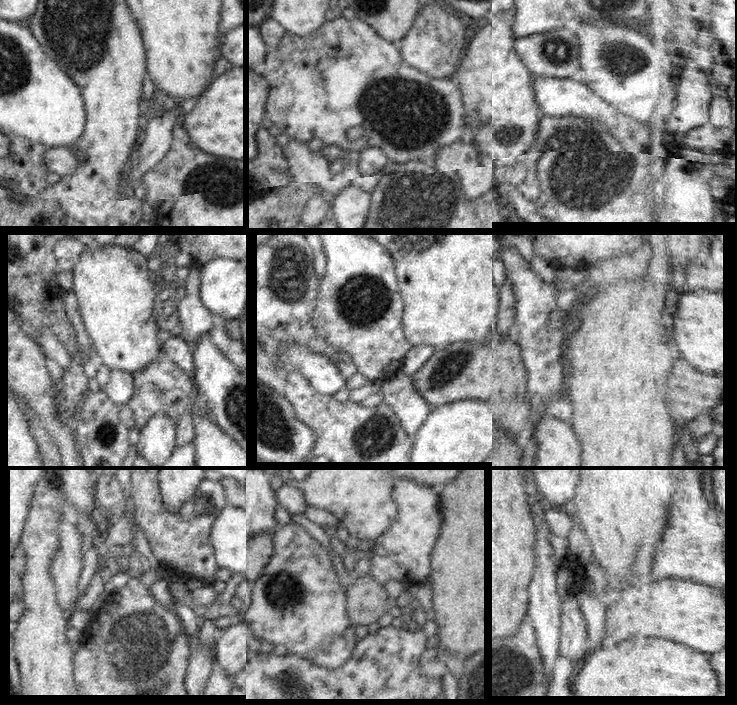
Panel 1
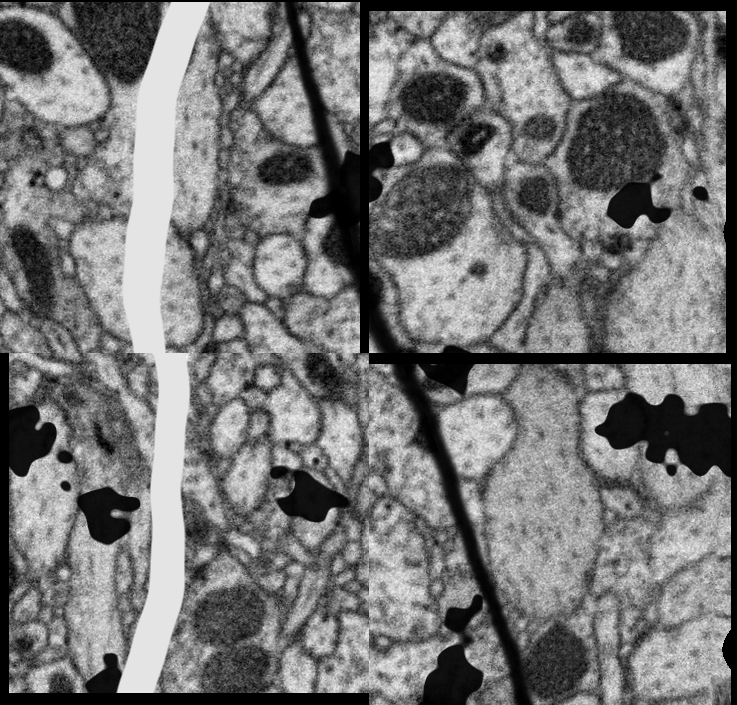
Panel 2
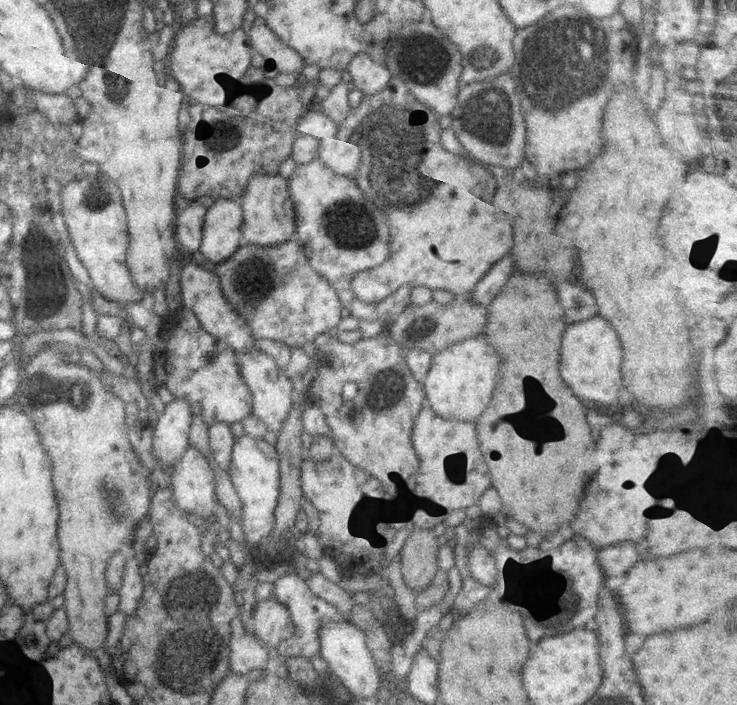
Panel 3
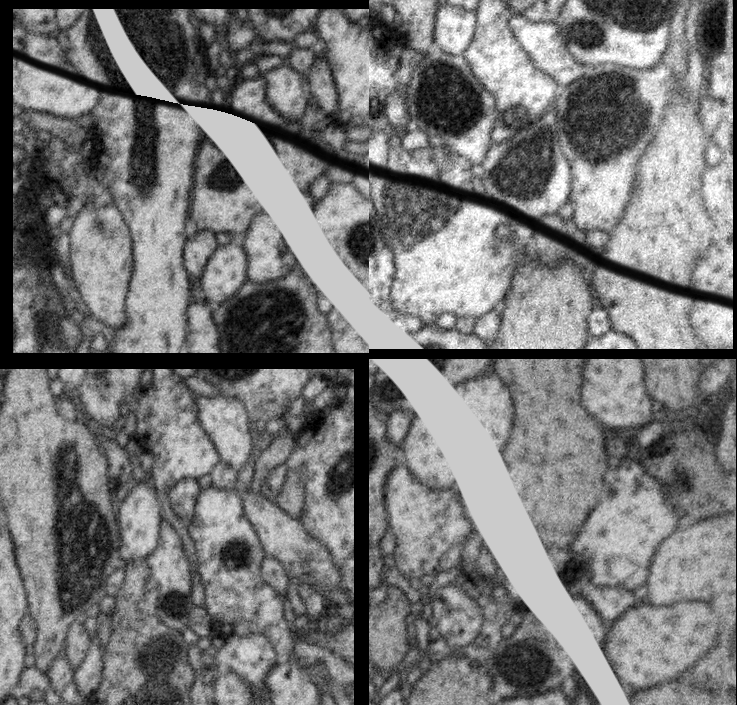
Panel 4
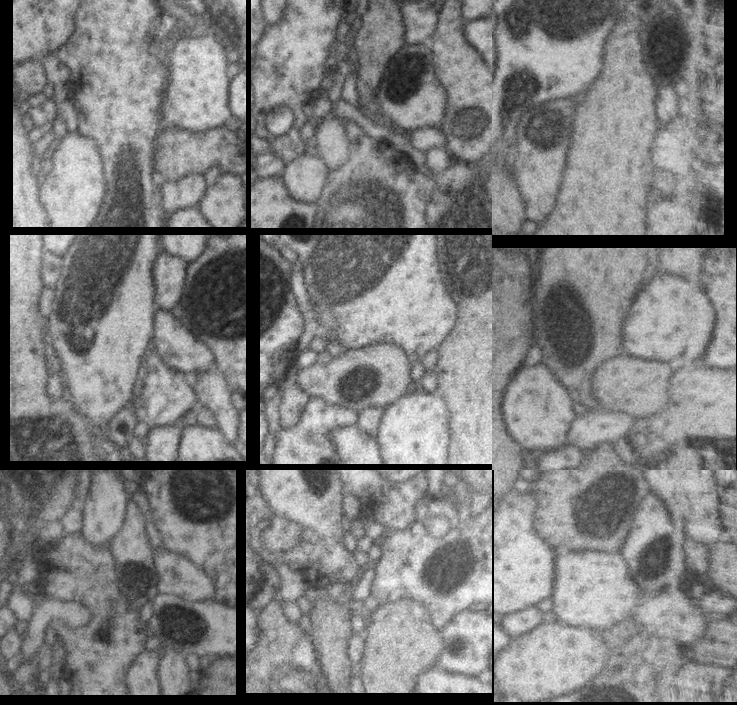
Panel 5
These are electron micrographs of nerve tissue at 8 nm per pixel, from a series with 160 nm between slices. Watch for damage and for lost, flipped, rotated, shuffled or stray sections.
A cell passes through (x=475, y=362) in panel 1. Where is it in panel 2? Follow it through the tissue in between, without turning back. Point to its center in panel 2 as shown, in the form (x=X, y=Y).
(x=483, y=370)

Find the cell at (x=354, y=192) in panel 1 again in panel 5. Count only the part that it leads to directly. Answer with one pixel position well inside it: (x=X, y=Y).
(x=305, y=177)

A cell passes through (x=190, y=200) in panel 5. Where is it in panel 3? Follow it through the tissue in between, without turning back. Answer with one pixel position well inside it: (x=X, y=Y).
(x=190, y=223)

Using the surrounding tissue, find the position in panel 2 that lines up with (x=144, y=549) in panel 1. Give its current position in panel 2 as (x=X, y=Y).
(x=233, y=525)

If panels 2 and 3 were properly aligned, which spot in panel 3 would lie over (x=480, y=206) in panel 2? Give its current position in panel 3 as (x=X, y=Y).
(x=449, y=134)

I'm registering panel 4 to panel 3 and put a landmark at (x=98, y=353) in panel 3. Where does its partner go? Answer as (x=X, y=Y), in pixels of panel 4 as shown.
(x=82, y=404)

